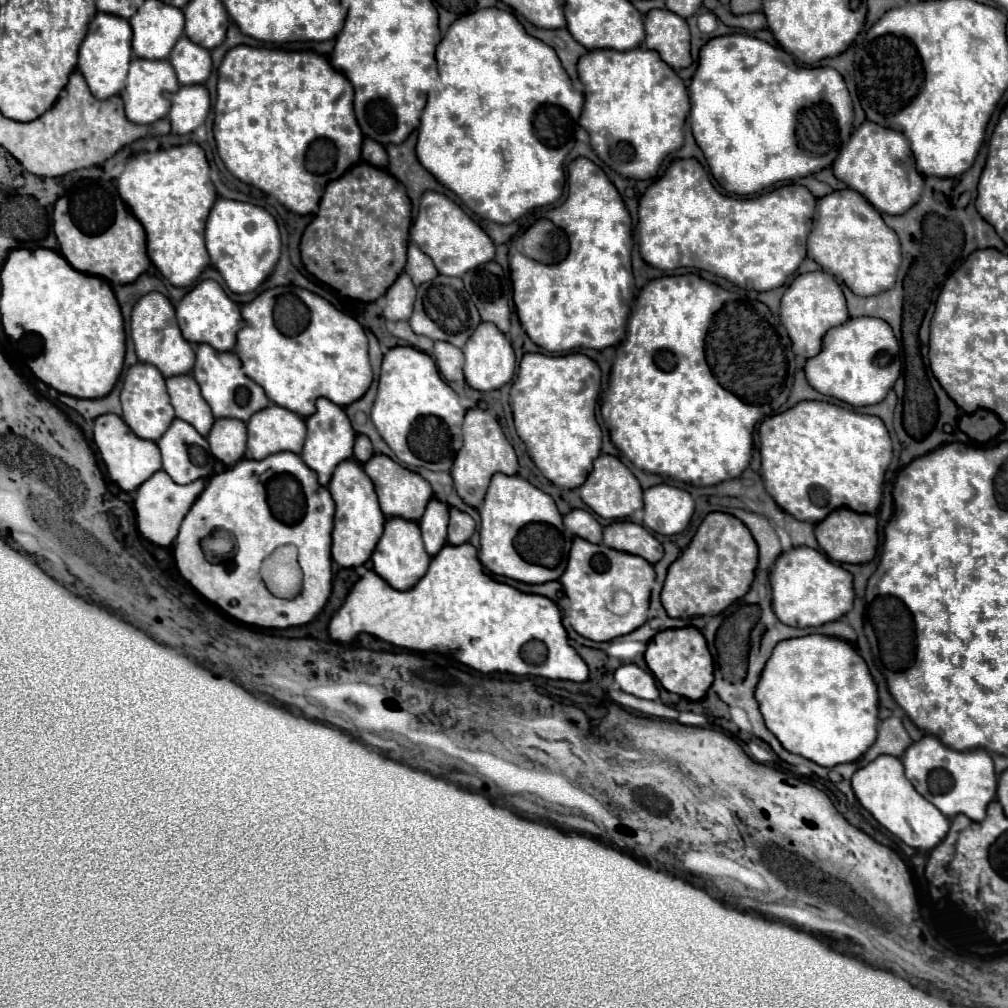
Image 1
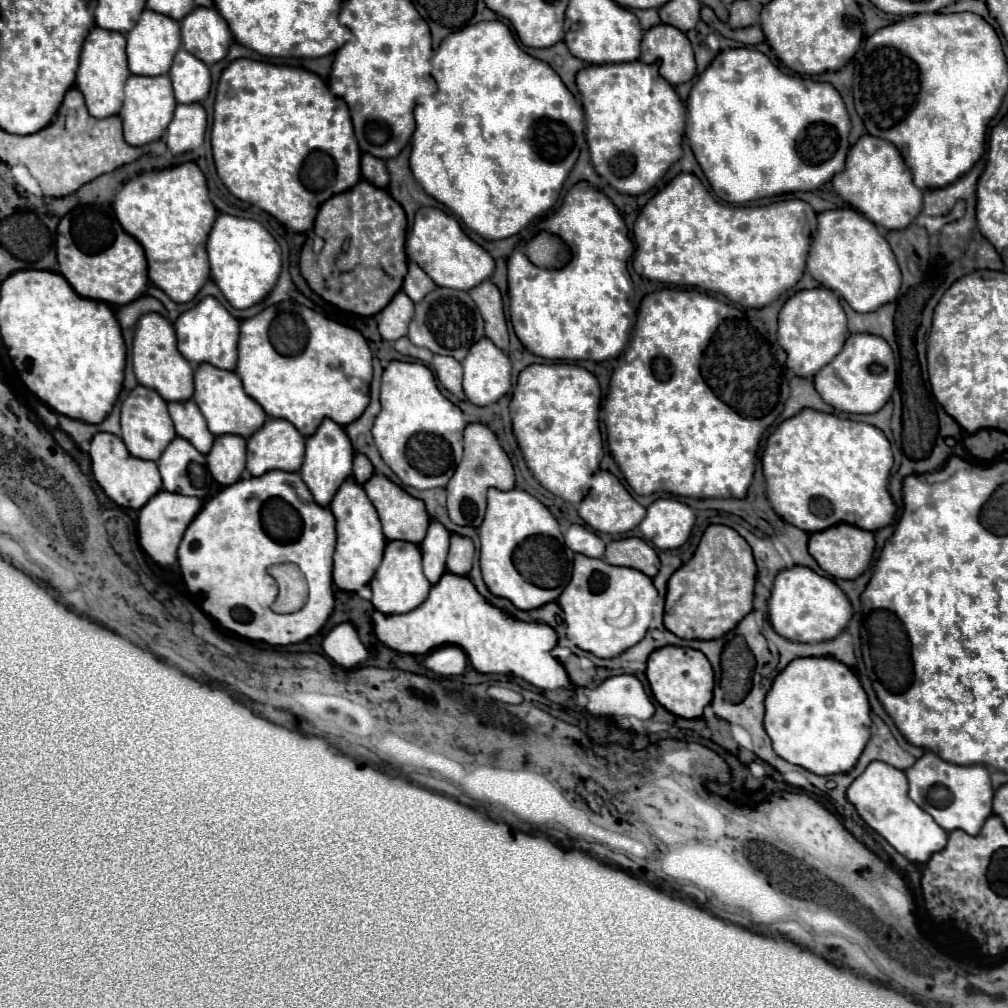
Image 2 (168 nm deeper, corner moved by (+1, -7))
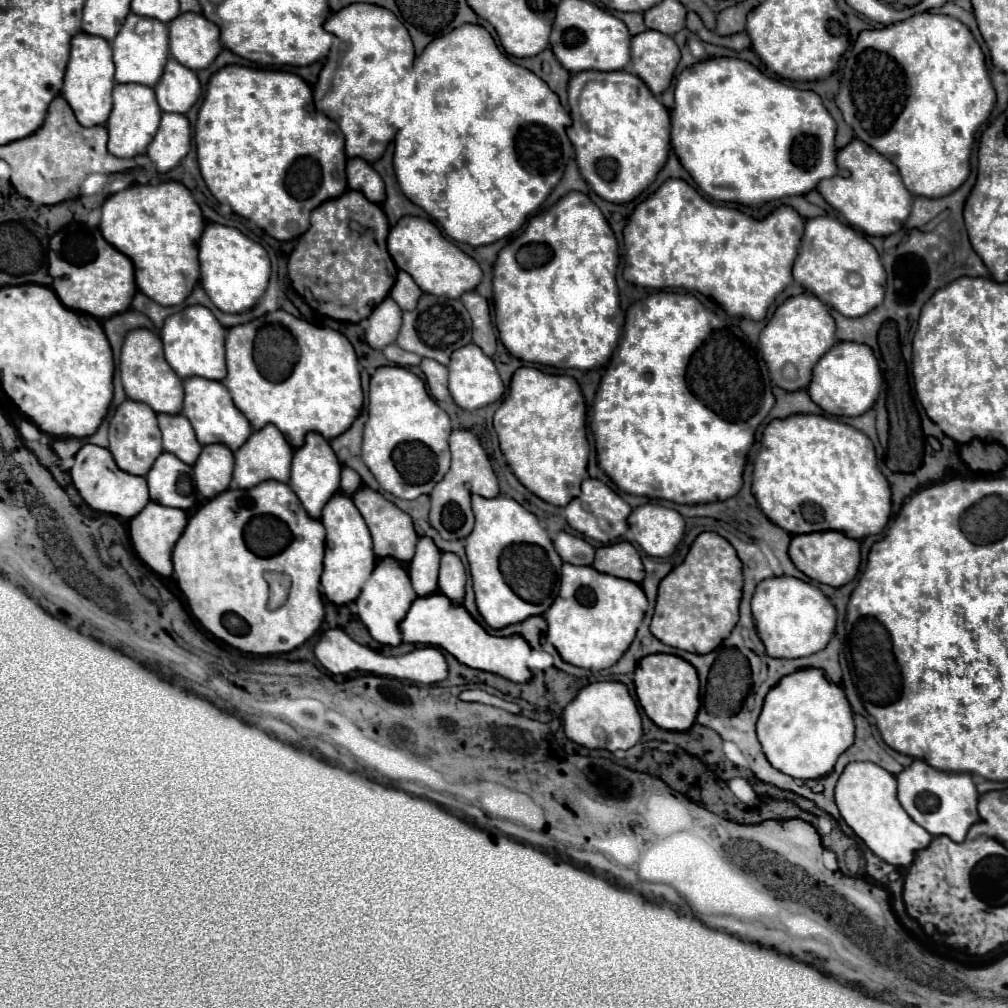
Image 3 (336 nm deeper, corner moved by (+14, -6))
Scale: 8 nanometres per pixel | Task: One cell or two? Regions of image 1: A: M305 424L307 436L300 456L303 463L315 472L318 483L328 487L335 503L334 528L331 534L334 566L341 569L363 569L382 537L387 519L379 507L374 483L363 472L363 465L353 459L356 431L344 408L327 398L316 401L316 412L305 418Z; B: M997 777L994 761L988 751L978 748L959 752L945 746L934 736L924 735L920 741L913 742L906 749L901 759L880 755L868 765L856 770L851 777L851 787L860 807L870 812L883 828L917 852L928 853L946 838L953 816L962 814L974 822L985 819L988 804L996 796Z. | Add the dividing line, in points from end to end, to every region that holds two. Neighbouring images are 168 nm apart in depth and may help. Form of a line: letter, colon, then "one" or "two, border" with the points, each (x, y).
A: two, border (352, 458), (344, 459), (333, 470), (327, 484), (328, 486)
B: two, border (901, 759), (904, 775), (911, 785), (949, 819)

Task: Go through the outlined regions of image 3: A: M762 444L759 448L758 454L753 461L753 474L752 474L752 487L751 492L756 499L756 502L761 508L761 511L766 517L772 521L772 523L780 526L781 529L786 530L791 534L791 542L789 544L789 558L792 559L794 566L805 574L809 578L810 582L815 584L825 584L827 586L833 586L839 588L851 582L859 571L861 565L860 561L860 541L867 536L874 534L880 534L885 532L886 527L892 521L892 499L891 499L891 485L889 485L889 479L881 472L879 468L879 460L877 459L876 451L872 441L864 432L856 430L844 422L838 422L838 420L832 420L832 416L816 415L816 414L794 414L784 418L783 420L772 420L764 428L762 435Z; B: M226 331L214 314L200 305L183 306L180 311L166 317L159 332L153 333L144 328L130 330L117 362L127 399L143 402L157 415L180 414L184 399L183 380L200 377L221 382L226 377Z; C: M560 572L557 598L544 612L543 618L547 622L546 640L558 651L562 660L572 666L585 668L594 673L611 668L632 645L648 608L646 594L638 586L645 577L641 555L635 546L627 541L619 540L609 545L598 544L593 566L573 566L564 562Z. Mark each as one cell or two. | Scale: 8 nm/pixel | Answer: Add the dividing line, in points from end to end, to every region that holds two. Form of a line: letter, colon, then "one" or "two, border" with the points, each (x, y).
A: two, border (791, 535), (833, 529), (841, 531), (859, 541)
B: two, border (158, 332), (165, 361), (182, 380)
C: two, border (592, 566), (599, 571), (630, 579), (637, 584)

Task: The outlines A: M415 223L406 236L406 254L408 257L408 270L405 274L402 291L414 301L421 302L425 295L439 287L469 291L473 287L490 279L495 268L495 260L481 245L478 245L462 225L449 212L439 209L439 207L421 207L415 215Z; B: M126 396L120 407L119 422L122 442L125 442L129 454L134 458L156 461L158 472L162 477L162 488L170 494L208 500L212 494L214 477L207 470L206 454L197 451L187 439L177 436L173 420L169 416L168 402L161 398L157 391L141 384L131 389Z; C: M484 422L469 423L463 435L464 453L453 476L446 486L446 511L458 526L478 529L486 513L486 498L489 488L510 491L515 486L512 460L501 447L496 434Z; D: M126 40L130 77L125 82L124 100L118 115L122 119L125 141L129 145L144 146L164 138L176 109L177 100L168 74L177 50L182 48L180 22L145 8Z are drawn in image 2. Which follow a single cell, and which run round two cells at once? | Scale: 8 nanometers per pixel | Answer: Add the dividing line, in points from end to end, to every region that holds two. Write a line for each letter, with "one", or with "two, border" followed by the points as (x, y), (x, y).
A: two, border (408, 260), (411, 259), (438, 285)
B: two, border (176, 435), (165, 448), (156, 461)
C: one
D: two, border (130, 74), (145, 74), (149, 76), (167, 74)

